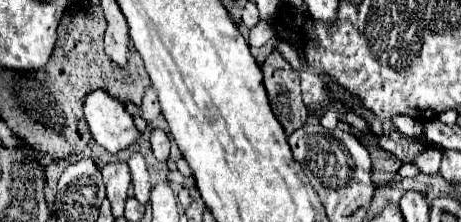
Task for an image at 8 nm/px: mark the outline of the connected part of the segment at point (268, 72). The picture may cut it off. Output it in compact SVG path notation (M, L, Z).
M270 53L262 65L264 73L264 85L268 91L268 99L272 105L272 111L280 125L284 127L286 135L294 133L298 127L302 127L308 119L308 109L302 103L300 95L300 81L298 73L286 65L280 53Z

